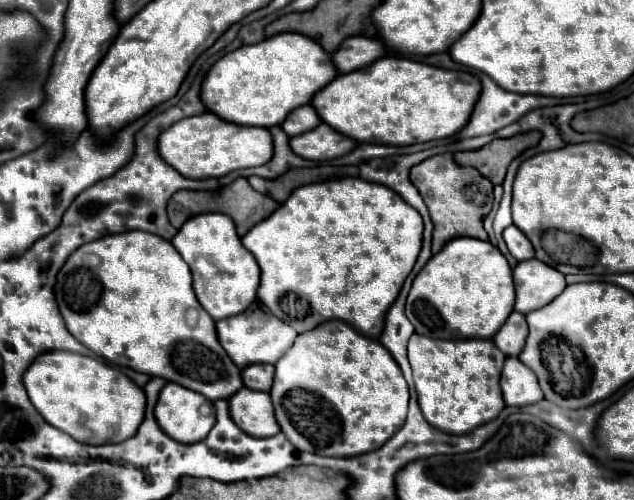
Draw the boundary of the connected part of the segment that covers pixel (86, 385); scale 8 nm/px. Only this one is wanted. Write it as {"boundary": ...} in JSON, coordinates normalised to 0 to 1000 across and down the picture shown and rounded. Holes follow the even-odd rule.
{"boundary":[[[65,706],[39,742],[36,766],[52,814],[68,838],[109,866],[121,862],[121,878],[147,890],[191,886],[216,866],[229,826],[229,786],[200,750],[159,726],[156,718],[109,706]],[[115,850],[115,854],[112,854]]]}

